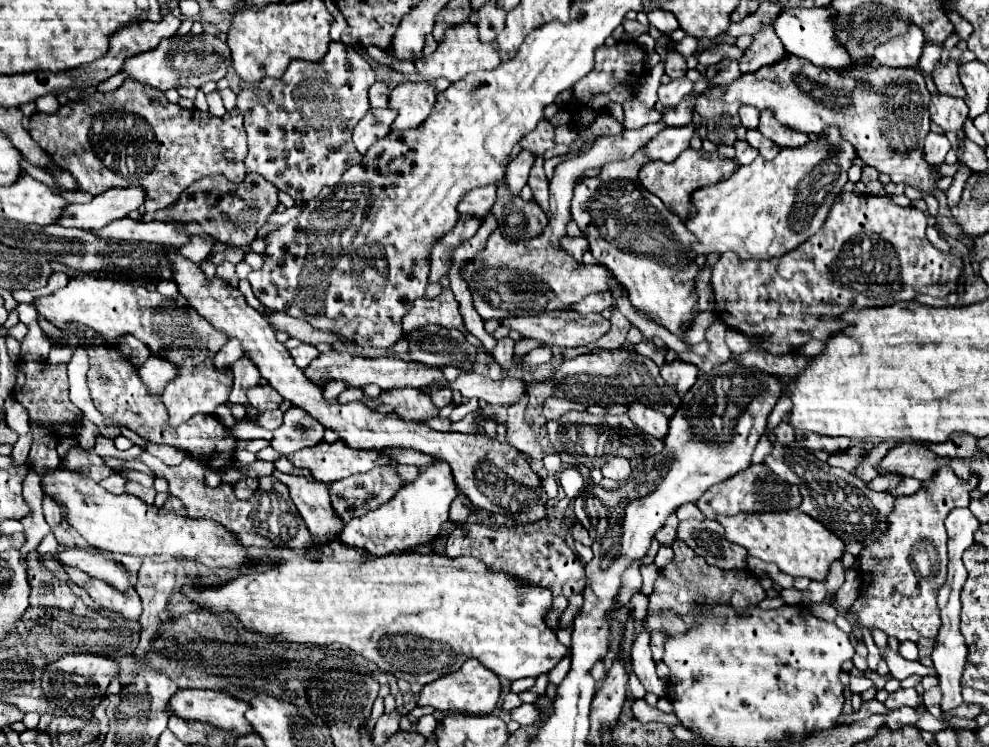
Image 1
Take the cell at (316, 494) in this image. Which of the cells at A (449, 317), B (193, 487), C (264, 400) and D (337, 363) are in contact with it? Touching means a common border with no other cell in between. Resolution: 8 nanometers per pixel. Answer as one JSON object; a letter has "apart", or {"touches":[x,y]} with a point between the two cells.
{"A":"apart","B":{"touches":[296,508]},"C":"apart","D":"apart"}

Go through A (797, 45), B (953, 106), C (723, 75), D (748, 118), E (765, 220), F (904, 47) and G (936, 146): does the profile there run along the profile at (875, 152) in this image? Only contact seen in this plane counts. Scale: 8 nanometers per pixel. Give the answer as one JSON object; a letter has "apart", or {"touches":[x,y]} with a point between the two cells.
{"A":{"touches":[830,68]},"B":{"touches":[928,107]},"C":{"touches":[725,84]},"D":{"touches":[751,106]},"E":{"touches":[841,137]},"F":{"touches":[895,67]},"G":{"touches":[924,158]}}

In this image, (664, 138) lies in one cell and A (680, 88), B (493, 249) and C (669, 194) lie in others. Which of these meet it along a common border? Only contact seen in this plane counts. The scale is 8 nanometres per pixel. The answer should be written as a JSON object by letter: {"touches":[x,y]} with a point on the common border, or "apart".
{"A":"apart","B":{"touches":[652,137]},"C":{"touches":[672,160]}}

